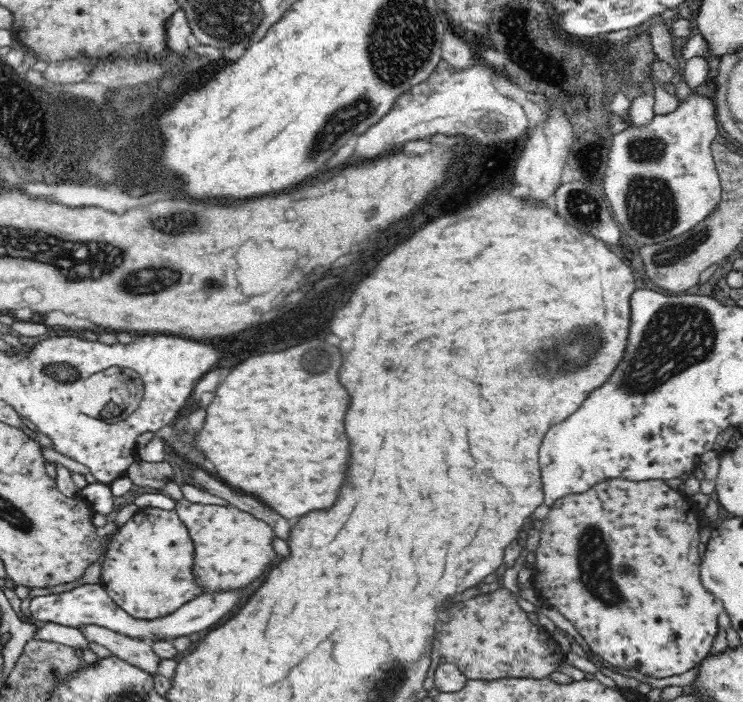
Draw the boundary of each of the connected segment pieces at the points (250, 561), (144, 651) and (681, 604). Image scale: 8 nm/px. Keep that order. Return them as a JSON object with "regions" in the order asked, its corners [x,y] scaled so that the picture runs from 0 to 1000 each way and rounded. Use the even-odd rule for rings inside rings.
{"regions":[[[[249,709],[236,717],[234,726],[253,751],[261,774],[261,828],[272,836],[272,843],[334,835],[374,798],[366,781],[366,769],[373,762],[355,741],[315,719],[264,718]]],[[[128,889],[110,892],[108,897],[120,916],[129,915],[145,923],[153,934],[191,950],[205,963],[213,960],[217,937],[205,926],[205,913],[182,910]]],[[[837,679],[812,684],[799,689],[794,698],[781,704],[756,707],[743,718],[738,735],[731,741],[727,772],[720,783],[719,838],[736,863],[746,863],[774,892],[789,912],[791,923],[801,933],[817,940],[826,949],[851,953],[859,952],[864,960],[878,966],[899,966],[918,960],[939,947],[957,929],[960,915],[966,905],[966,875],[976,866],[968,853],[961,852],[945,833],[942,815],[942,789],[939,772],[942,746],[929,707],[904,697],[896,685],[851,685]]]]}

